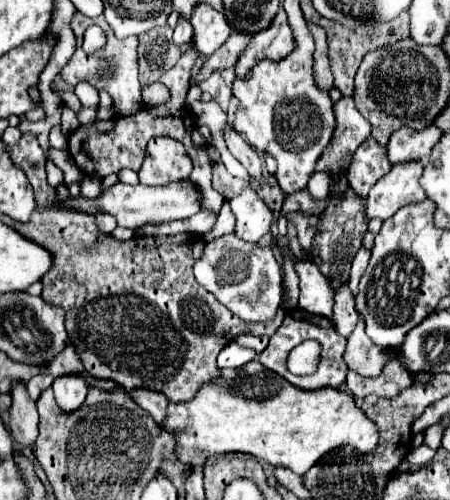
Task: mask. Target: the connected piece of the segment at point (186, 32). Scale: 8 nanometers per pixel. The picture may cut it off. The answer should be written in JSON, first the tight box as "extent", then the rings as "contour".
{"extent":[172,19,192,47],"contour":[[[178,19],[178,25],[174,29],[174,37],[172,39],[174,39],[176,47],[182,47],[184,43],[188,43],[192,39],[192,25],[188,21],[184,21],[184,19]]]}

